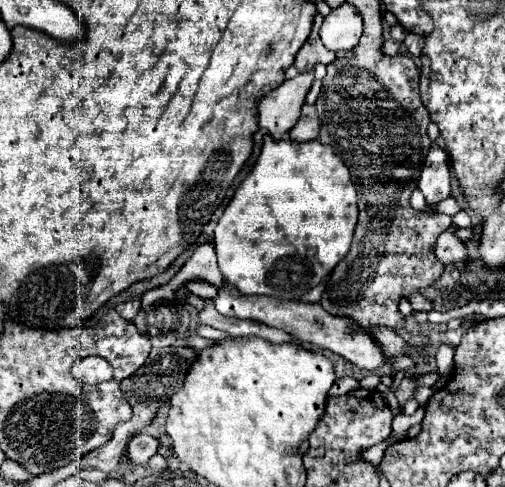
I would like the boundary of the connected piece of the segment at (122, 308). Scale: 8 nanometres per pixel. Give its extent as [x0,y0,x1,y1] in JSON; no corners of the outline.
[116,300,140,320]

